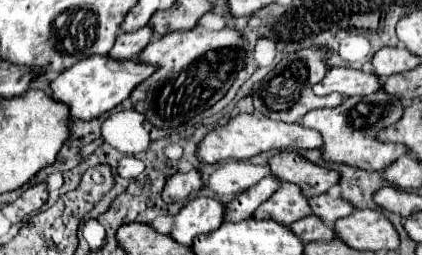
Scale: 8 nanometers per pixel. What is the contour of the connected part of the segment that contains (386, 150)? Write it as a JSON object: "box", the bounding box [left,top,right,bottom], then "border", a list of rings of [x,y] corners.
{"box":[298,91,406,171],"border":[[[378,91],[374,97],[348,97],[342,105],[334,109],[314,109],[306,113],[298,123],[302,127],[310,127],[322,135],[322,159],[330,163],[342,163],[350,167],[358,167],[364,171],[380,171],[398,157],[406,155],[402,145],[380,143],[376,141],[376,133],[388,125],[394,125],[402,117],[404,105],[400,99]]]}

